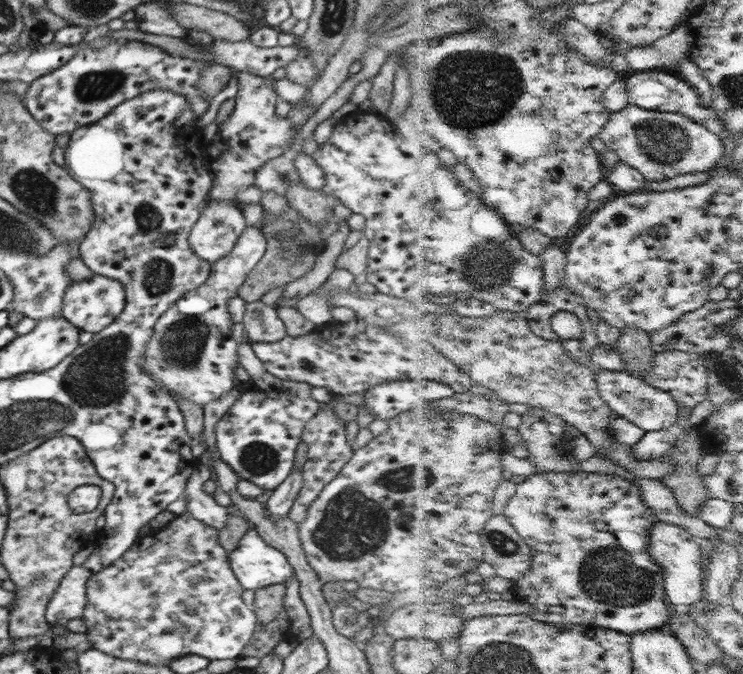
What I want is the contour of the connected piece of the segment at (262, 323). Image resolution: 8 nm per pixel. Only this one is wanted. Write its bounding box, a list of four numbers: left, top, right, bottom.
[241,301,287,342]

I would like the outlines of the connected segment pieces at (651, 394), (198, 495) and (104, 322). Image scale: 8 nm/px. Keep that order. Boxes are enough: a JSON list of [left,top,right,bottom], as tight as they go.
[[598,368,678,432],[183,463,228,531],[62,273,125,335]]

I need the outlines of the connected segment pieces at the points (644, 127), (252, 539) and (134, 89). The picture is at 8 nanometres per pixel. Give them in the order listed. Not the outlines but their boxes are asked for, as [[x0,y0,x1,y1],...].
[[601,104,726,181],[229,528,295,590],[23,41,210,136]]

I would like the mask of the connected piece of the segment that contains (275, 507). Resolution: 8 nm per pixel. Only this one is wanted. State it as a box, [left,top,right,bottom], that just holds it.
[266,468,302,520]

